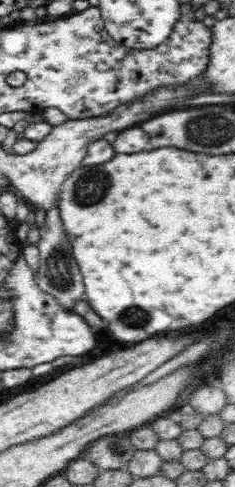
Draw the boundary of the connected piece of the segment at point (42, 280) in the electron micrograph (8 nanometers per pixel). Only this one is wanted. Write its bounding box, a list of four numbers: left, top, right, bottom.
[33,206,85,310]

